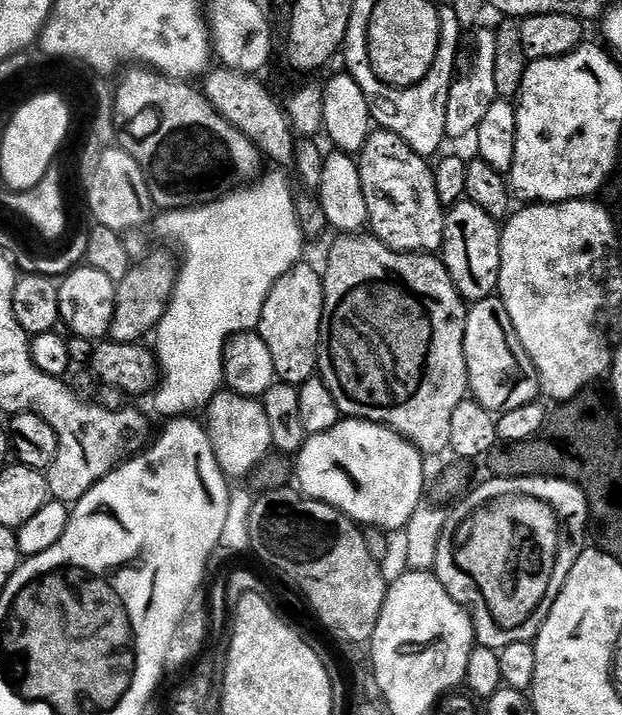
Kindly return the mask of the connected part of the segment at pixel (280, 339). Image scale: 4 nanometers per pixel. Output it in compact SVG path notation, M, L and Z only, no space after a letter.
M301 262L292 268L277 284L266 298L262 310L258 333L270 348L275 375L285 384L297 386L313 379L318 372L318 353L322 347L322 329L326 324L326 305L324 303L324 282L319 271L315 272L307 262Z

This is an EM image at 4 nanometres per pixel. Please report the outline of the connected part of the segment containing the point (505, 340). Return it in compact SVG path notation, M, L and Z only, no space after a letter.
M478 300L469 307L464 331L464 353L468 366L468 386L471 395L490 413L503 414L537 403L542 385L536 363L522 346L510 322L503 300Z

